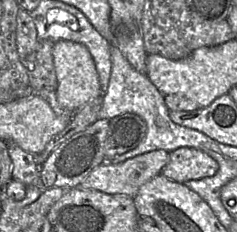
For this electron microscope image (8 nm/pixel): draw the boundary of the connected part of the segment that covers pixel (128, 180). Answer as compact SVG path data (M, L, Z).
M155 150L121 163L103 163L77 188L133 197L143 184L161 174L168 158L169 152Z

